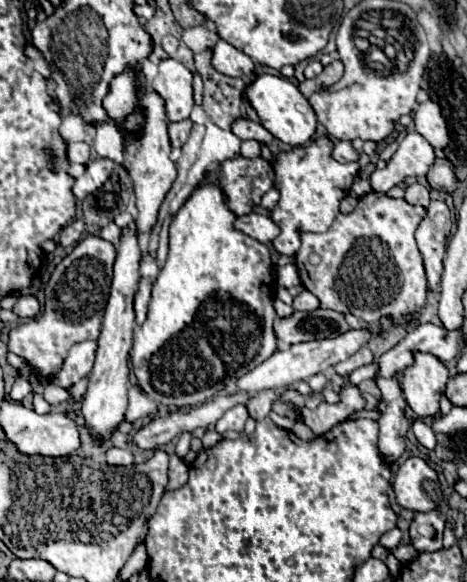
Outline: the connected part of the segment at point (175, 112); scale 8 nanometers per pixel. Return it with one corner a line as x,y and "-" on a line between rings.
164,59
158,65
158,75
152,81
152,89
166,101
168,121
188,119
194,107
192,73
176,59

